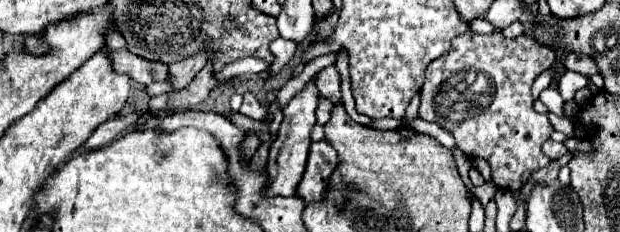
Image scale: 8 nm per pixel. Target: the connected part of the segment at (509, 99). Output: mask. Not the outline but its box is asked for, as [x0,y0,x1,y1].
[420,29,554,191]

